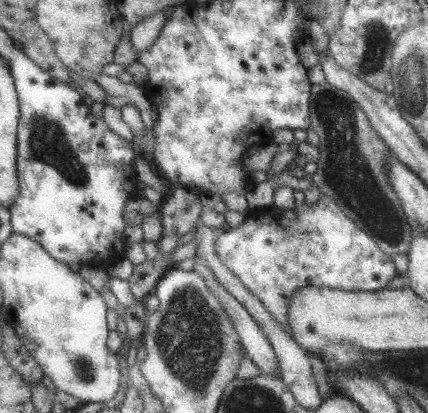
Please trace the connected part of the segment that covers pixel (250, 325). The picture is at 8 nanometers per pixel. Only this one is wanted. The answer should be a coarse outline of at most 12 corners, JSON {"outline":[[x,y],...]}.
{"outline":[[195,257],[212,294],[226,308],[247,357],[261,375],[280,378],[270,340],[249,311]]}

